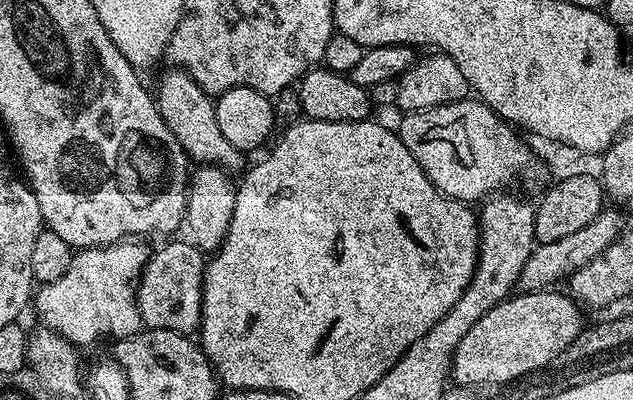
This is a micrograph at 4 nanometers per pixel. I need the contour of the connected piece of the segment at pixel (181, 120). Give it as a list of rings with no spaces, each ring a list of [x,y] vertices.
[[[166,69],[158,79],[156,102],[160,117],[164,117],[168,129],[176,137],[183,153],[195,164],[217,165],[223,169],[241,165],[244,159],[243,152],[237,151],[232,141],[227,141],[224,133],[220,133],[220,124],[216,122],[215,100],[191,78],[189,71]]]

